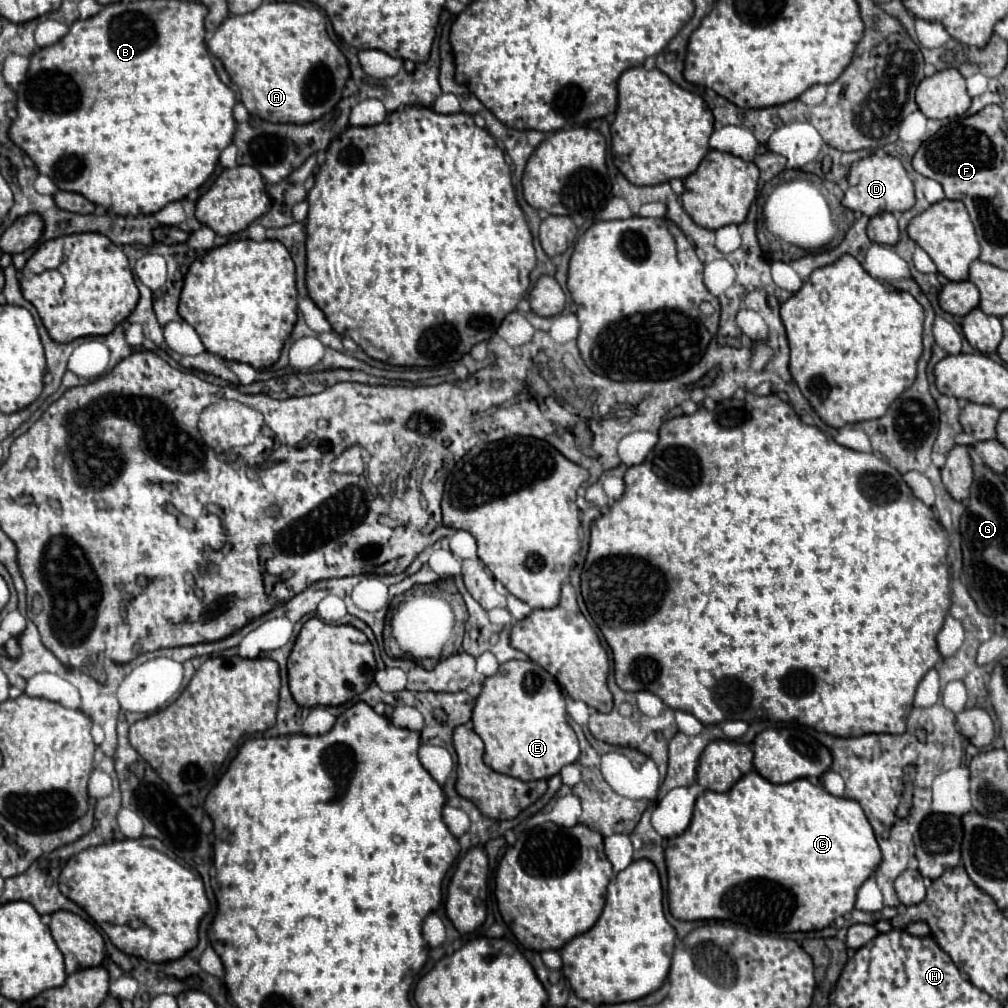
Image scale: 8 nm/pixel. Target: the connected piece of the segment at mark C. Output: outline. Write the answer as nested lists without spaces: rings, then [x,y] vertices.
[[[754,770],[744,774],[728,792],[712,792],[712,790],[702,792],[696,800],[690,826],[682,834],[666,840],[664,856],[666,856],[666,868],[668,868],[668,906],[674,918],[678,920],[728,920],[728,922],[738,924],[740,928],[752,930],[754,934],[788,934],[788,932],[798,932],[798,930],[808,932],[808,930],[822,930],[830,926],[838,916],[844,916],[854,910],[858,888],[880,864],[878,842],[858,802],[836,798],[828,794],[824,788],[814,786],[806,778],[800,778],[788,784],[772,784]]]

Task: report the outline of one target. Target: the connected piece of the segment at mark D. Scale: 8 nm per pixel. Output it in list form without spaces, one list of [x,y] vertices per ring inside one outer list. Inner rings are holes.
[[[866,156],[852,164],[848,172],[848,184],[850,188],[844,194],[842,204],[850,210],[858,210],[866,216],[876,216],[882,212],[894,212],[900,214],[914,206],[914,186],[908,178],[908,172],[904,170],[902,162],[894,156]]]

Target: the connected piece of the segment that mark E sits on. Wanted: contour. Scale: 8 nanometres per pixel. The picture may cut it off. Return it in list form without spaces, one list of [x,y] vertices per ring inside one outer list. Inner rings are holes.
[[[530,660],[504,662],[494,676],[484,680],[474,704],[472,726],[484,742],[484,764],[520,780],[550,778],[580,756],[576,734],[566,720],[560,686]]]

